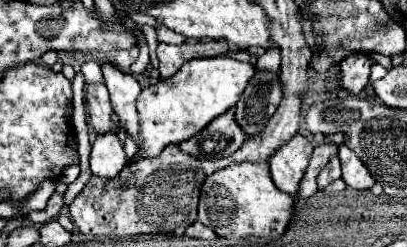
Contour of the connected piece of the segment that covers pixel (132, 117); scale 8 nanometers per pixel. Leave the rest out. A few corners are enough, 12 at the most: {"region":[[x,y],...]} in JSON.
{"region":[[101,66],[113,110],[137,140],[135,104],[141,92],[135,76]]}

